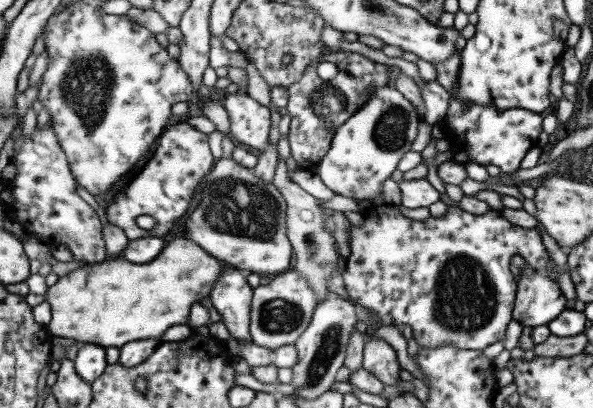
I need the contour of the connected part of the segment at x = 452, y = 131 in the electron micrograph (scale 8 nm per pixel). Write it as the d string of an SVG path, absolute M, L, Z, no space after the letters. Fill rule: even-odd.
M456 51L452 57L448 57L442 63L432 63L436 67L436 83L442 85L450 97L448 113L440 123L446 123L444 137L452 141L450 149L456 151L468 151L466 163L478 163L478 165L496 165L500 169L500 175L510 175L516 169L520 169L520 163L524 155L536 145L538 135L542 133L540 123L542 117L538 113L532 113L528 109L494 109L492 105L476 105L472 101L462 103L456 97L456 77L460 69L460 51Z

